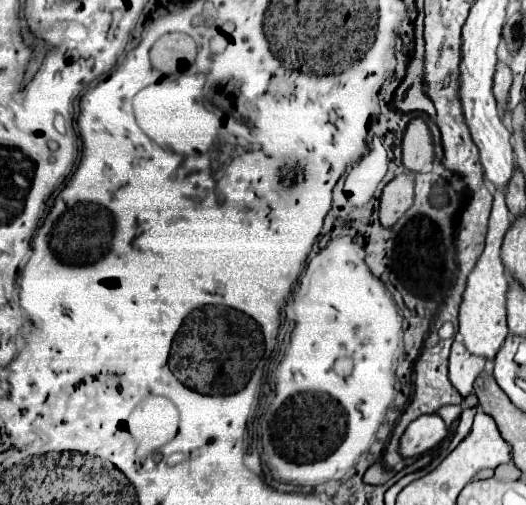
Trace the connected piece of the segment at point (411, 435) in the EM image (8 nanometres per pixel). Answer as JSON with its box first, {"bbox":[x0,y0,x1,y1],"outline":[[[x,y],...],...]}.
{"bbox":[399,413,449,457],"outline":[[[437,413],[421,415],[407,427],[405,435],[401,437],[399,451],[403,457],[421,455],[421,453],[433,449],[435,445],[439,445],[447,435],[449,435],[449,429]]]}

